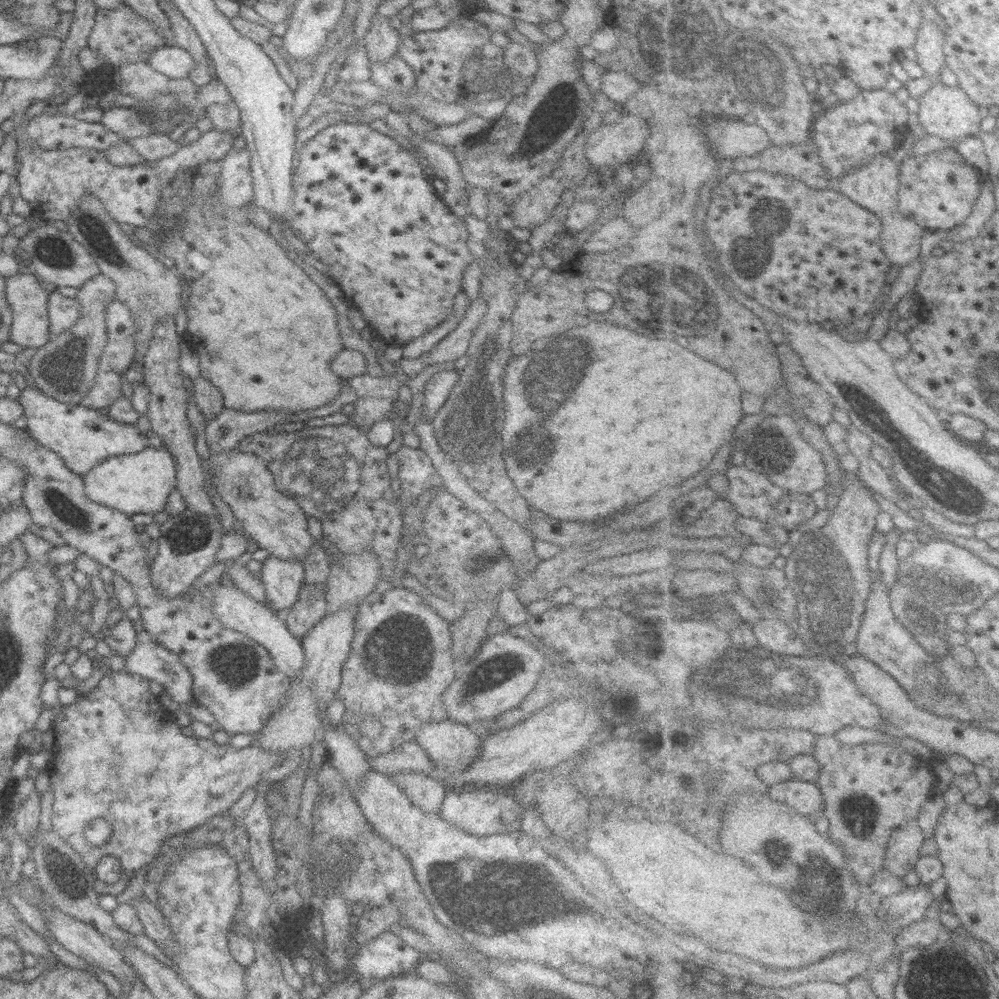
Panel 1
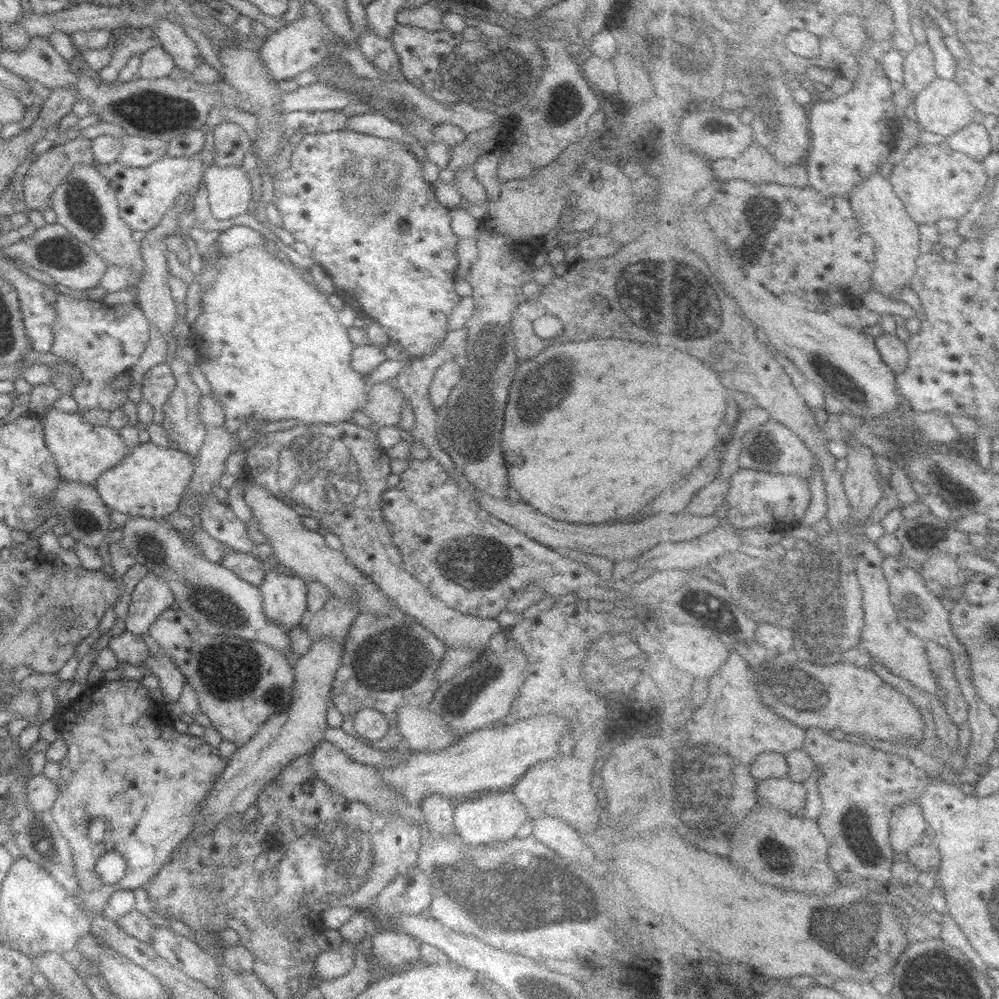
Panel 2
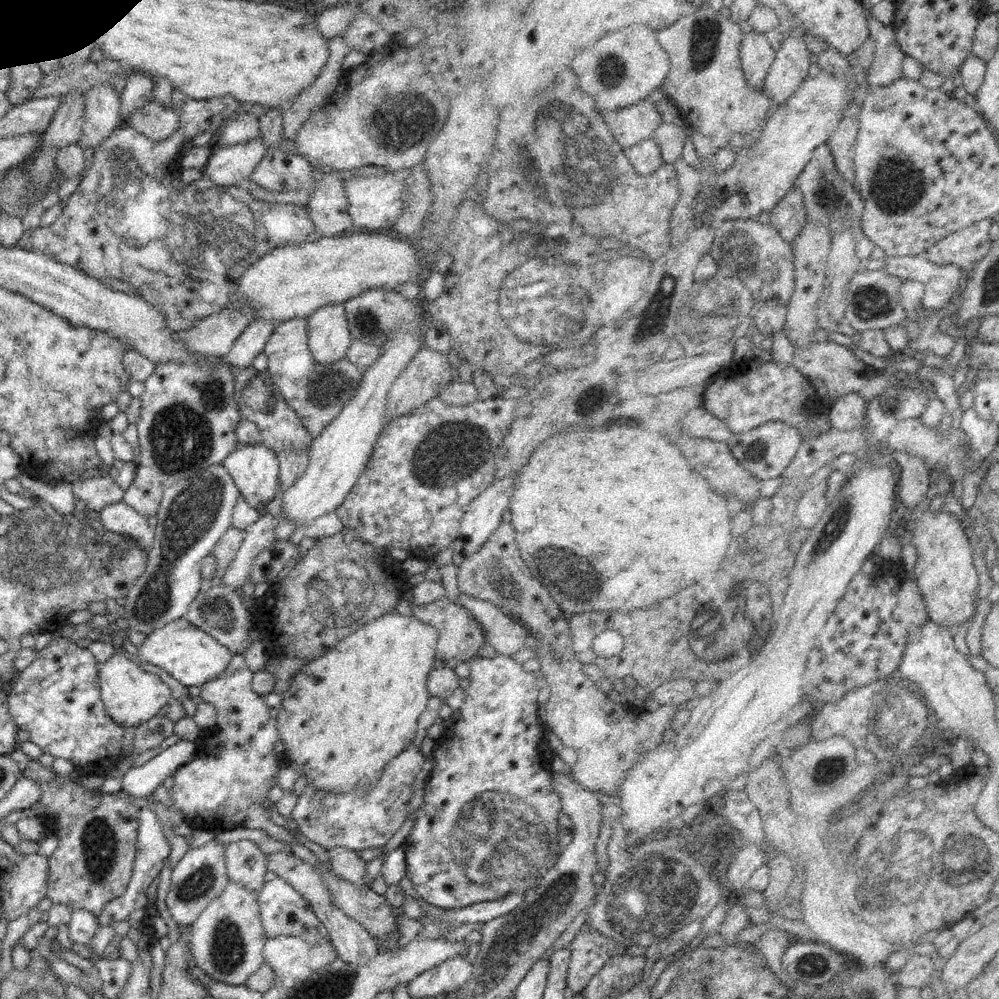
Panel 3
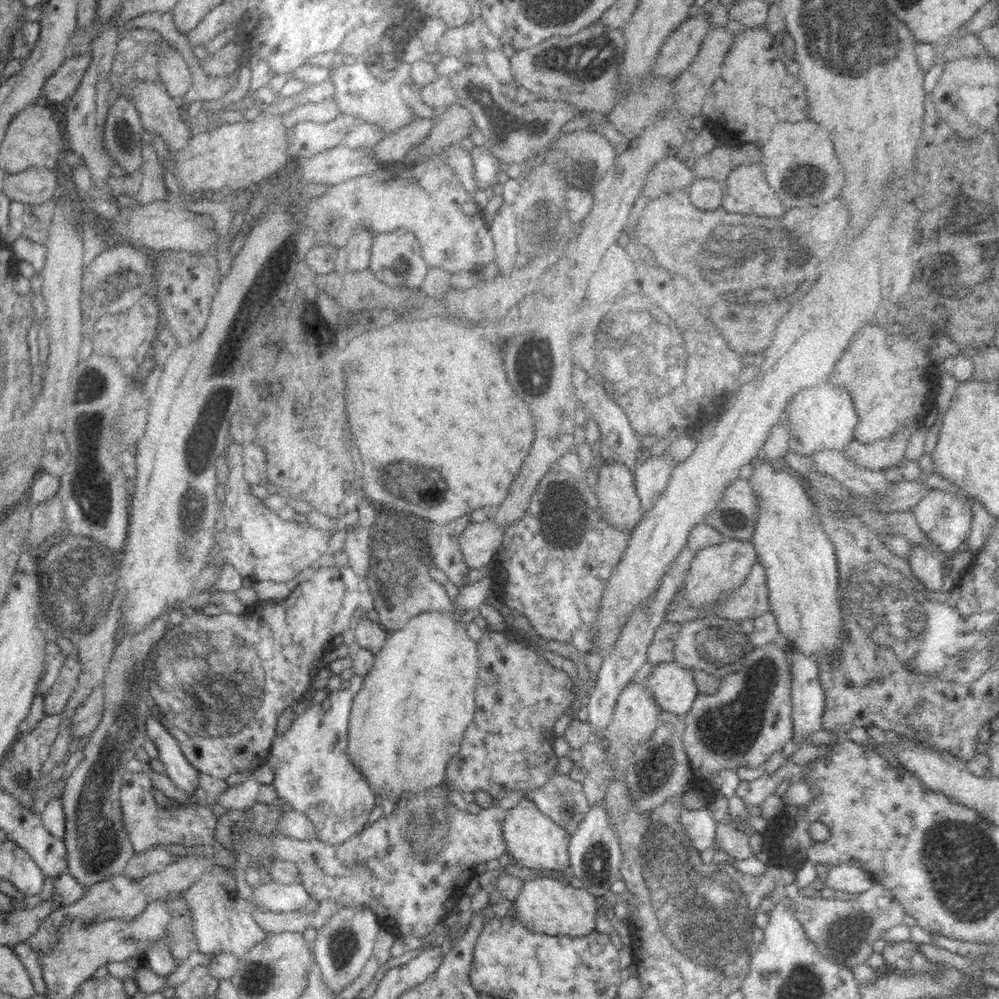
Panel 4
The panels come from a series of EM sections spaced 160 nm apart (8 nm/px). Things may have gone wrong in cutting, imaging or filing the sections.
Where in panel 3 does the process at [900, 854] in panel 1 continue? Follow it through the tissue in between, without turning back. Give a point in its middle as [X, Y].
[759, 52]

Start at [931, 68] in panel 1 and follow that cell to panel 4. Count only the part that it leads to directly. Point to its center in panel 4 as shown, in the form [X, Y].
[33, 184]

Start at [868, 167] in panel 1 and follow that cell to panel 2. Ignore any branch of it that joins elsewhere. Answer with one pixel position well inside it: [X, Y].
[884, 216]

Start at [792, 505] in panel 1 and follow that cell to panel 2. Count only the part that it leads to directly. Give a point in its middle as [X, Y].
[786, 498]

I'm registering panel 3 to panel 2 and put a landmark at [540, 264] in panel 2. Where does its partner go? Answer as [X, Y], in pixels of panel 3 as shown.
[625, 702]

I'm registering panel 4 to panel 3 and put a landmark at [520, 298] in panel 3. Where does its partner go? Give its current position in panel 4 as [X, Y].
[657, 372]

